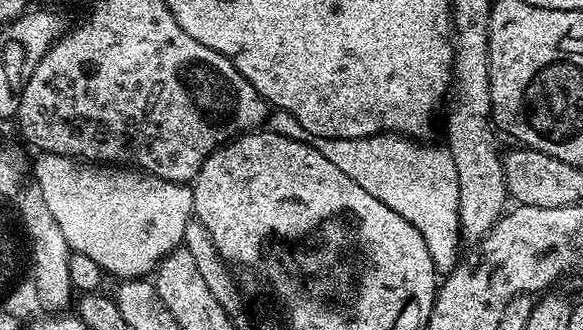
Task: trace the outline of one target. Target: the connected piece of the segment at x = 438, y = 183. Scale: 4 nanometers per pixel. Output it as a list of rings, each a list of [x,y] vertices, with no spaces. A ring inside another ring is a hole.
[[[277,110],[276,116],[278,134],[308,142],[323,152],[323,156],[327,156],[339,172],[347,172],[359,188],[371,192],[371,196],[387,204],[391,212],[399,212],[403,220],[415,224],[427,242],[427,252],[431,252],[431,260],[438,272],[448,272],[457,265],[457,249],[463,246],[459,220],[459,175],[455,172],[455,160],[444,145],[425,146],[429,144],[399,134],[373,134],[369,138],[309,136],[307,128],[303,128],[303,124],[299,124],[299,120],[286,110]]]

